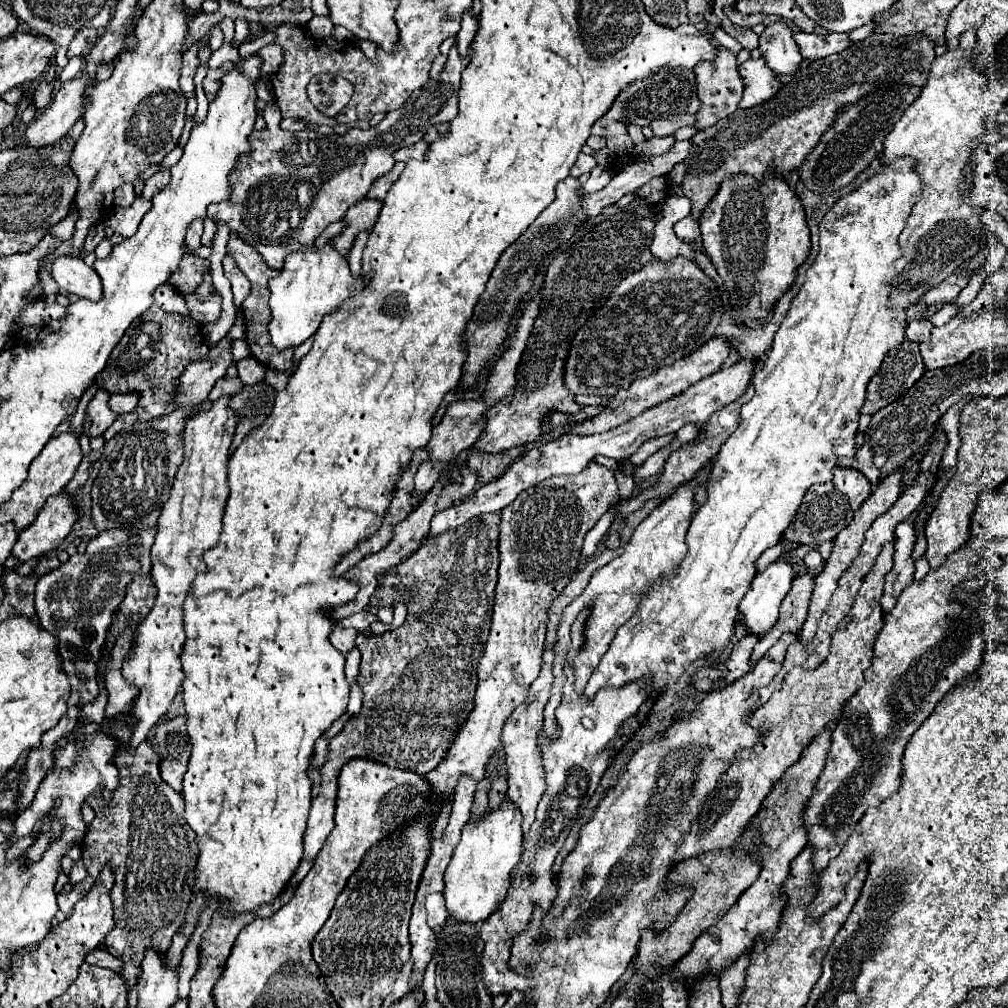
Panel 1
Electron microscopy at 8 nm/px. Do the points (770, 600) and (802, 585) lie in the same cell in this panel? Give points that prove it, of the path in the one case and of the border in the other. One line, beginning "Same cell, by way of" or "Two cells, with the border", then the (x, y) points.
Two cells, with the border (759, 638), (765, 638), (776, 626), (779, 619), (781, 602), (790, 590), (791, 580), (795, 577)

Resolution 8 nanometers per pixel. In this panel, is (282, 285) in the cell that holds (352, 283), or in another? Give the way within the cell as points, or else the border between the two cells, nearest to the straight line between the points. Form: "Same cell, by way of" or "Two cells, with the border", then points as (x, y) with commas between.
Same cell, by way of (309, 305), (280, 287)

